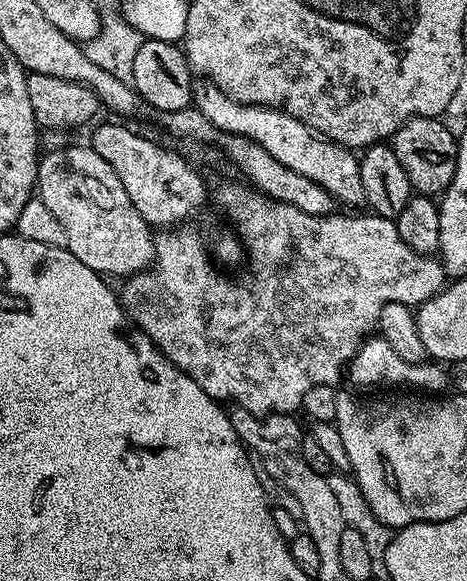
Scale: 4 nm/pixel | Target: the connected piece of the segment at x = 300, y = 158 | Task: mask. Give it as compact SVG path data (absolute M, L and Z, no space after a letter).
M201 81L193 88L193 103L221 131L227 131L232 135L242 135L253 139L275 161L287 165L287 169L295 169L295 173L303 173L303 177L311 177L327 191L338 204L349 209L357 209L365 203L363 193L363 177L359 177L360 158L350 148L341 143L333 143L323 135L312 131L306 123L300 123L295 117L291 117L286 111L278 111L276 107L254 107L252 103L237 103L231 97L227 97L214 83Z

